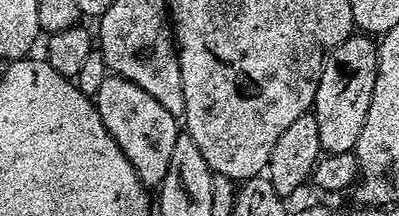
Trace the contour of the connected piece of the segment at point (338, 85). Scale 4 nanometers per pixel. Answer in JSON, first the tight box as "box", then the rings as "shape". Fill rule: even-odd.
{"box":[313,35,378,154],"shape":[[[367,35],[346,37],[324,57],[321,75],[315,85],[313,106],[324,154],[350,153],[354,150],[361,127],[365,127],[365,115],[369,115],[378,58],[376,42]]]}

